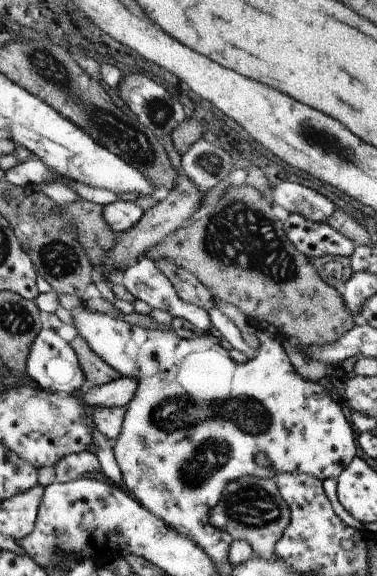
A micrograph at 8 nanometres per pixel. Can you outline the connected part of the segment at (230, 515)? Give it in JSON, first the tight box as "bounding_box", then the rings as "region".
{"bounding_box":[211,476,291,559],"region":[[[256,476],[230,482],[223,498],[211,513],[211,522],[215,527],[229,532],[234,541],[245,540],[253,548],[253,553],[263,559],[274,557],[276,543],[283,537],[290,521],[291,509],[280,494],[276,481]]]}

